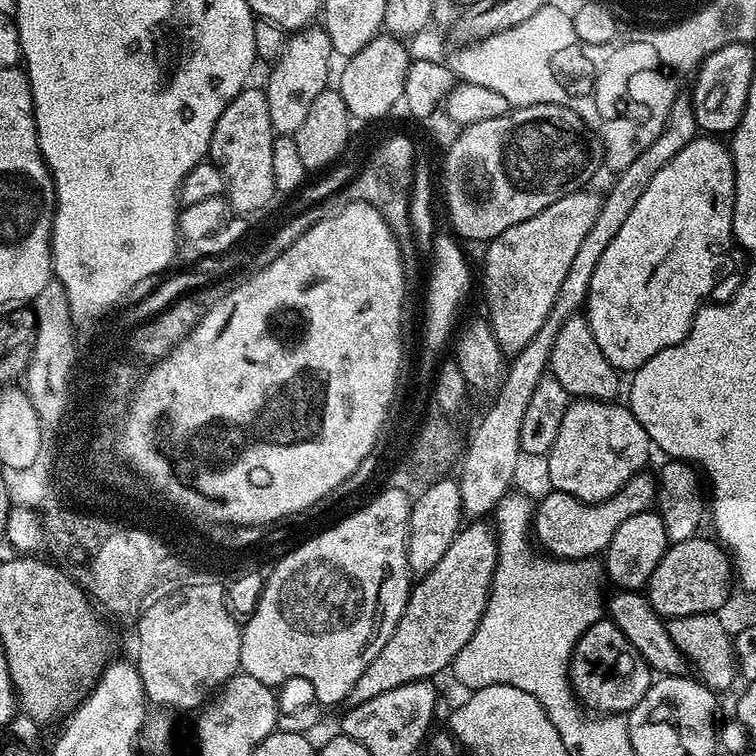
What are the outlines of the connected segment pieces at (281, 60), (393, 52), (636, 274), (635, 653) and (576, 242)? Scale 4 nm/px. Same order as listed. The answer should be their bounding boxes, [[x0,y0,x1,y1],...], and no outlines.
[[264,26,334,136],[338,38,410,121],[586,134,736,373],[568,618,654,714],[484,190,602,354]]

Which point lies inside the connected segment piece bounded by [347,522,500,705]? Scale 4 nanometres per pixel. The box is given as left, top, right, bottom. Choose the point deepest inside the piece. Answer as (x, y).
(445, 607)

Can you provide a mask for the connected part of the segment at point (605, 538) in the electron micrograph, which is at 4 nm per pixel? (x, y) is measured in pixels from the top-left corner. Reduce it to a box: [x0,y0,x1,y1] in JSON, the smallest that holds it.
[534,471,658,558]

